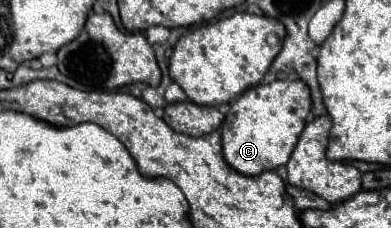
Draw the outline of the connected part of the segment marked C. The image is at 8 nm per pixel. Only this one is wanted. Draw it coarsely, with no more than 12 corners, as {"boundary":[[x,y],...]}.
{"boundary":[[303,80],[245,90],[223,156],[255,176],[287,164],[311,112]]}

